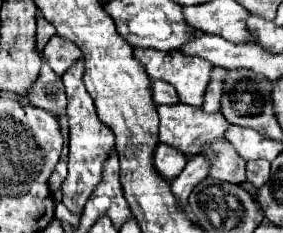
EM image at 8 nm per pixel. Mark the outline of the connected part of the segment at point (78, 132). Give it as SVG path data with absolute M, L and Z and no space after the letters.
M82 60L76 62L64 76L62 82L66 86L68 96L68 120L70 120L70 156L68 156L68 178L62 182L62 202L74 214L82 214L82 208L88 196L94 192L96 184L102 178L102 162L106 160L110 148L114 146L112 130L100 122L94 110L94 102L84 88L82 82Z

